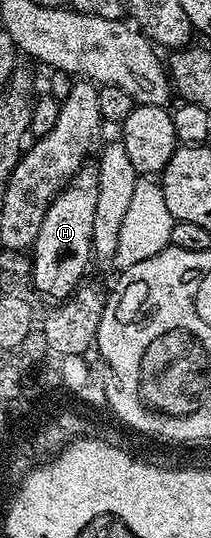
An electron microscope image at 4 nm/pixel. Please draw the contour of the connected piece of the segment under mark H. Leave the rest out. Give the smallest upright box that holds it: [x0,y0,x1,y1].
[31,164,98,300]

